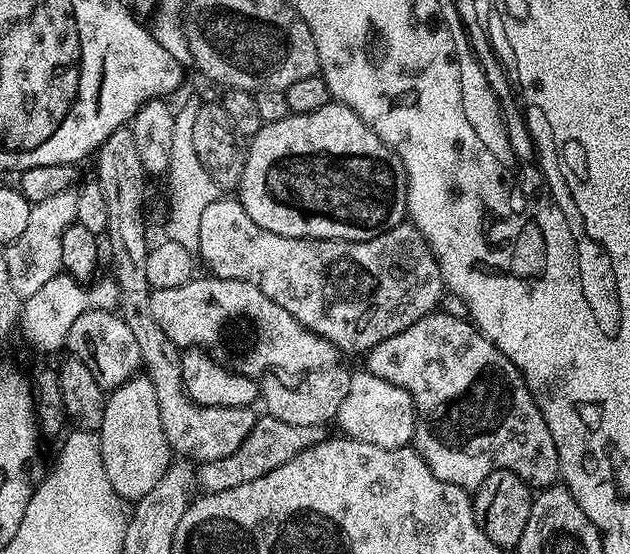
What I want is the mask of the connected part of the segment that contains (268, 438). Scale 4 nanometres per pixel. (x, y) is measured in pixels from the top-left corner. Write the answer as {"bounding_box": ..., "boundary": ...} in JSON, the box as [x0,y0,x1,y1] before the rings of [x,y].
{"bounding_box":[197,415,300,493],"boundary":[[[263,415],[255,422],[247,437],[231,455],[216,461],[204,461],[197,469],[197,485],[203,493],[220,493],[233,487],[241,487],[241,483],[249,483],[253,479],[261,479],[269,471],[281,467],[289,458],[294,457],[300,448],[300,430],[294,425],[283,425],[281,419]]]}

